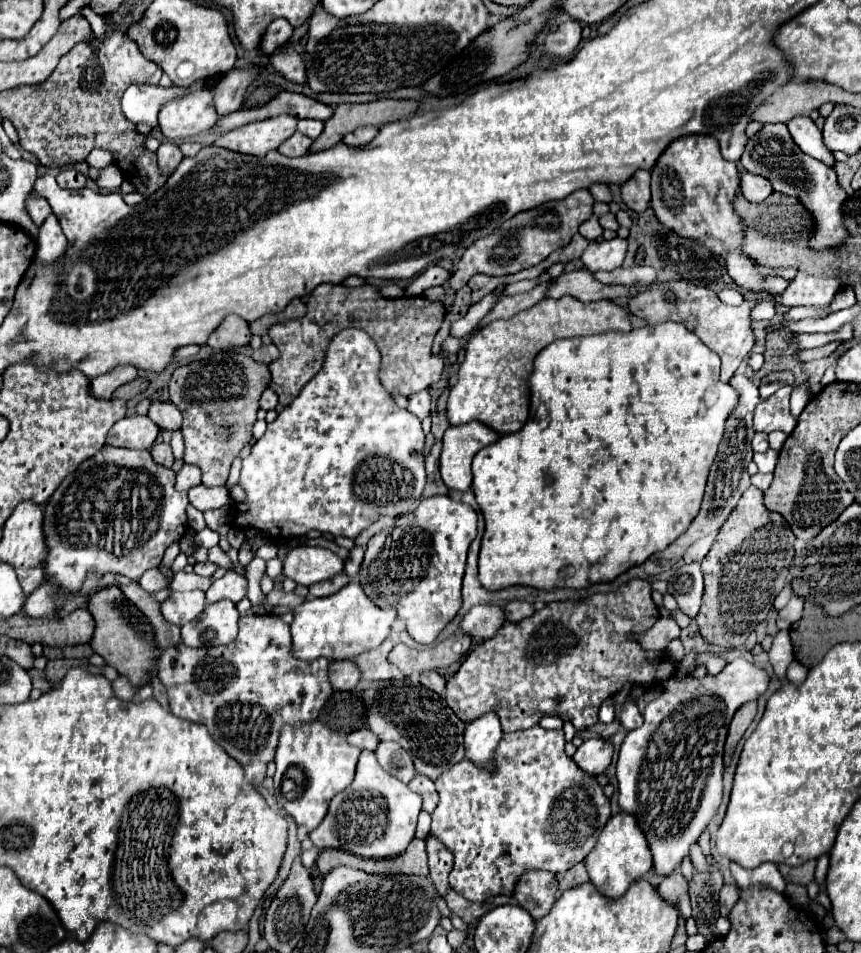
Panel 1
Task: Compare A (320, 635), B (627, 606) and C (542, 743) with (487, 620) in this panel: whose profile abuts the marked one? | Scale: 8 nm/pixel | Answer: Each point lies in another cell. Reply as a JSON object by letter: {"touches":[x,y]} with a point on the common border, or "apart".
{"A":"apart","B":{"touches":[494,634]},"C":"apart"}

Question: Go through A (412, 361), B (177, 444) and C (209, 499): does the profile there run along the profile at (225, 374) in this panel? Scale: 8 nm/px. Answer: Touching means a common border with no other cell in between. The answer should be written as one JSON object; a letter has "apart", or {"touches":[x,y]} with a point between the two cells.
{"A":{"touches":[270,376]},"B":{"touches":[183,442]},"C":{"touches":[212,486]}}

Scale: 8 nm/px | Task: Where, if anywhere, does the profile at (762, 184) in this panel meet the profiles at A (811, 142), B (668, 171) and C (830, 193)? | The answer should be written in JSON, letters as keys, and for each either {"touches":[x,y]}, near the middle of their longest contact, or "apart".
{"A":"apart","B":{"touches":[739,184]},"C":{"touches":[761,176]}}

